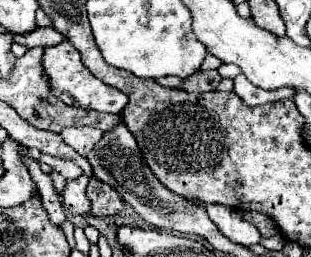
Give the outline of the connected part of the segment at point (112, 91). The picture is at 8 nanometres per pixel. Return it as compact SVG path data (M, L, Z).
M62 42L50 48L44 48L44 58L42 58L46 76L50 80L50 86L54 94L72 106L82 106L82 108L94 108L98 112L110 112L110 114L120 114L124 106L128 104L128 96L108 84L104 84L100 78L96 78L80 60L78 50L70 42Z

